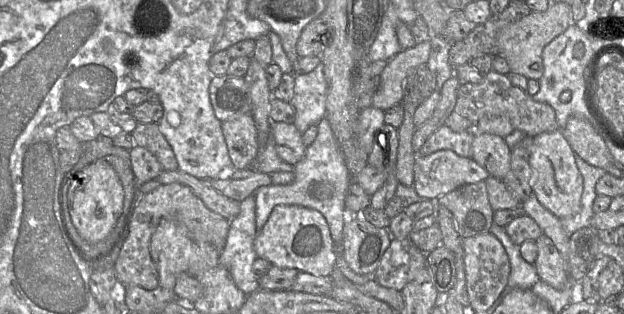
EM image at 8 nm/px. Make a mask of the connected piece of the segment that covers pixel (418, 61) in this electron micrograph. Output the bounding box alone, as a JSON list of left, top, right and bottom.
[372,39,430,111]

